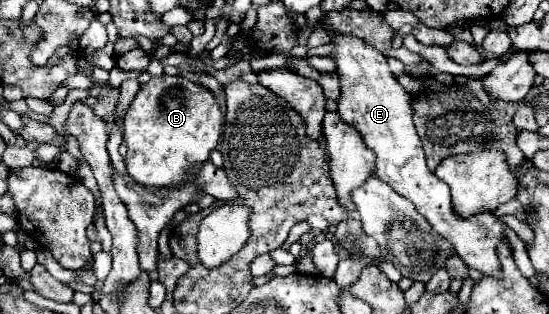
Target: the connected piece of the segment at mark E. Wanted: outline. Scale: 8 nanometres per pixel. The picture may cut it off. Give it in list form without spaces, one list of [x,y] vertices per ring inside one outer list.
[[[334,35],[332,43],[332,57],[336,61],[342,85],[338,113],[344,119],[344,123],[352,125],[360,133],[366,147],[370,147],[376,153],[376,175],[384,183],[394,187],[398,195],[412,201],[414,207],[434,227],[434,231],[454,245],[456,253],[470,269],[476,269],[486,277],[502,279],[496,245],[500,243],[500,239],[506,237],[506,223],[494,219],[494,215],[486,211],[476,213],[468,219],[456,215],[456,211],[452,209],[448,185],[436,179],[436,175],[426,167],[422,143],[412,123],[412,97],[394,79],[386,63],[386,57],[374,47],[368,47],[368,43],[362,43],[362,39],[352,39],[352,35]]]

